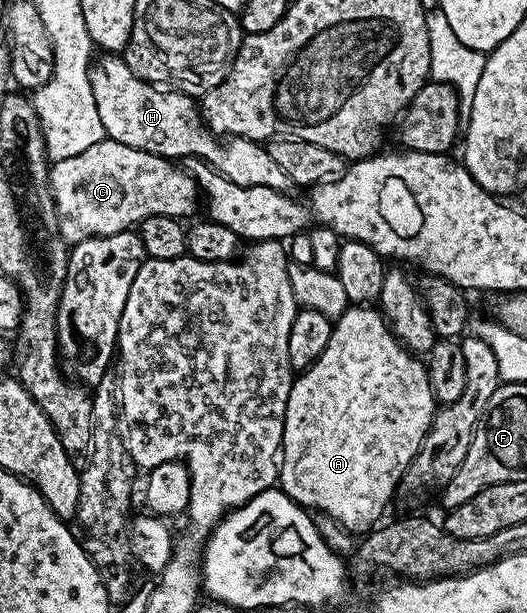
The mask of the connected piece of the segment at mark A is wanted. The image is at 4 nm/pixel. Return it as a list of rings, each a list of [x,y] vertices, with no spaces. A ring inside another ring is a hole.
[[[356,305],[347,308],[343,314],[334,318],[329,343],[325,351],[312,363],[308,369],[302,370],[292,380],[289,391],[289,403],[285,407],[285,423],[283,424],[283,448],[279,462],[278,488],[289,495],[298,505],[302,505],[308,511],[333,515],[345,526],[349,532],[356,535],[366,535],[384,520],[383,512],[391,501],[391,496],[396,496],[399,481],[405,475],[409,463],[417,455],[425,435],[431,429],[431,420],[435,417],[437,402],[433,395],[433,387],[429,383],[426,364],[416,354],[402,345],[391,333],[383,314],[378,308],[365,305]]]

